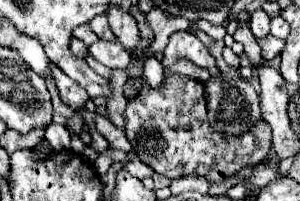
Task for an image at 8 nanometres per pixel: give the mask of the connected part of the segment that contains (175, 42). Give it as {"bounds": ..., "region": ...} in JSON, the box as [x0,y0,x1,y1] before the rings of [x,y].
{"bounds":[163,32,219,76],"region":[[[173,32],[169,38],[169,44],[163,50],[163,68],[169,68],[177,60],[191,60],[193,64],[209,70],[211,76],[219,74],[219,68],[215,64],[215,58],[209,54],[209,50],[203,46],[203,42],[191,34],[191,32]]]}

